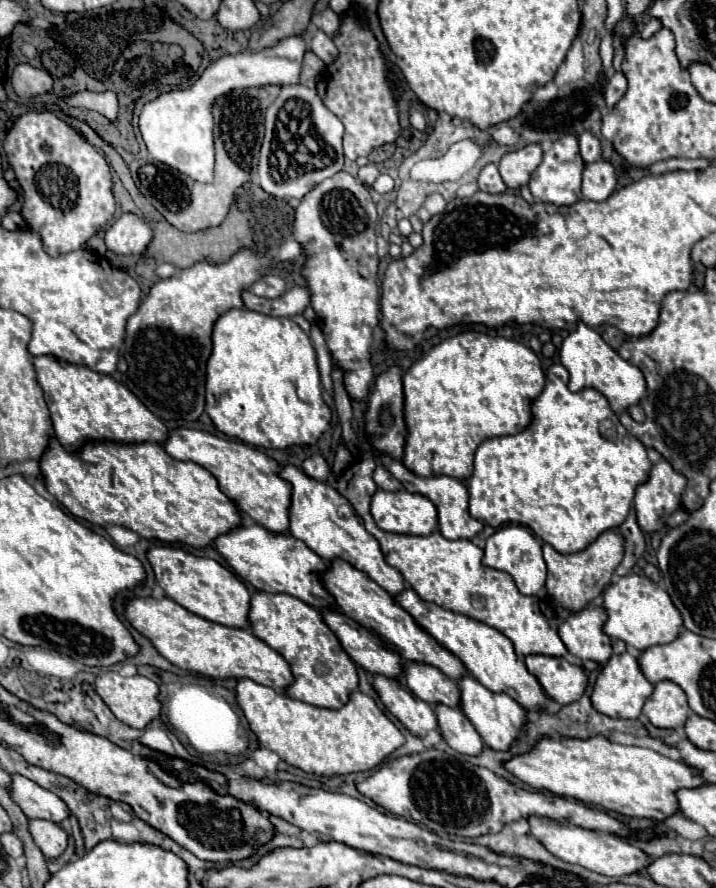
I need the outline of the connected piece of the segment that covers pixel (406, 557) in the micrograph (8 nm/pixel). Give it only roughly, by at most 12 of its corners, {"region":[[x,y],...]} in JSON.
{"region":[[375,458],[337,482],[389,566],[427,602],[503,632],[519,658],[565,656],[553,608],[471,540],[381,530]]}

